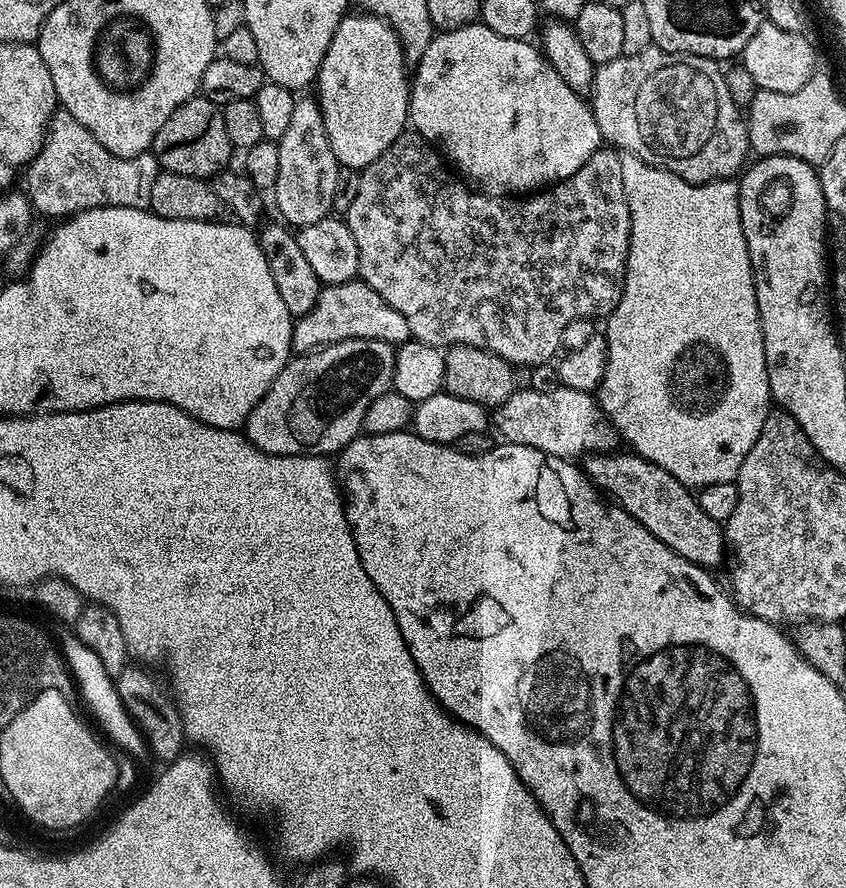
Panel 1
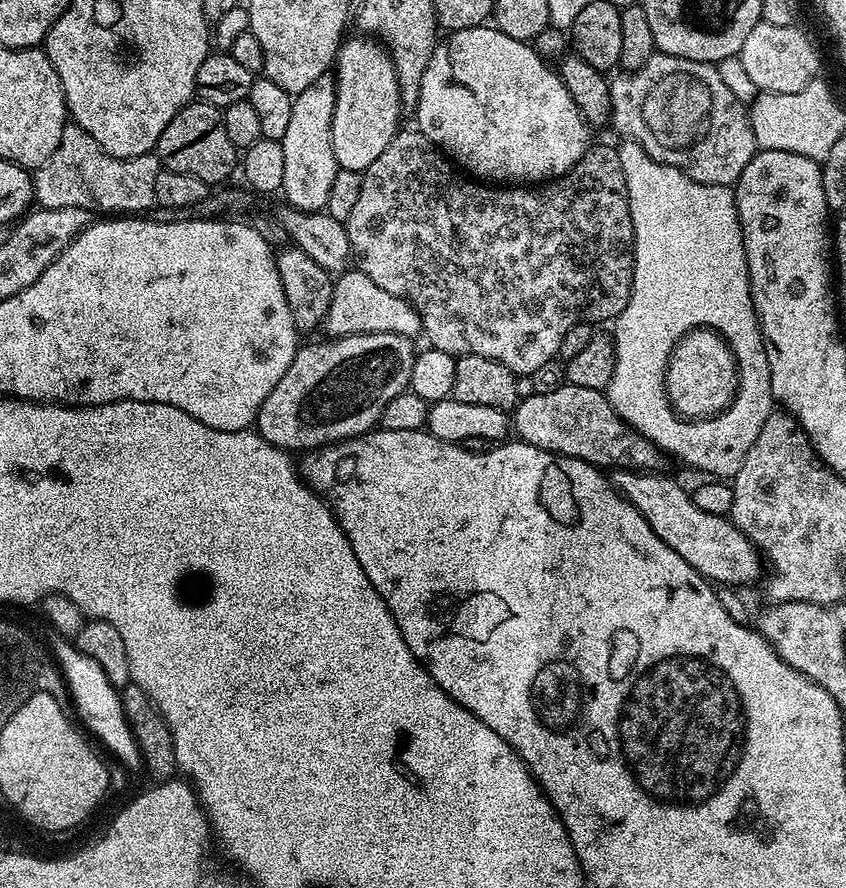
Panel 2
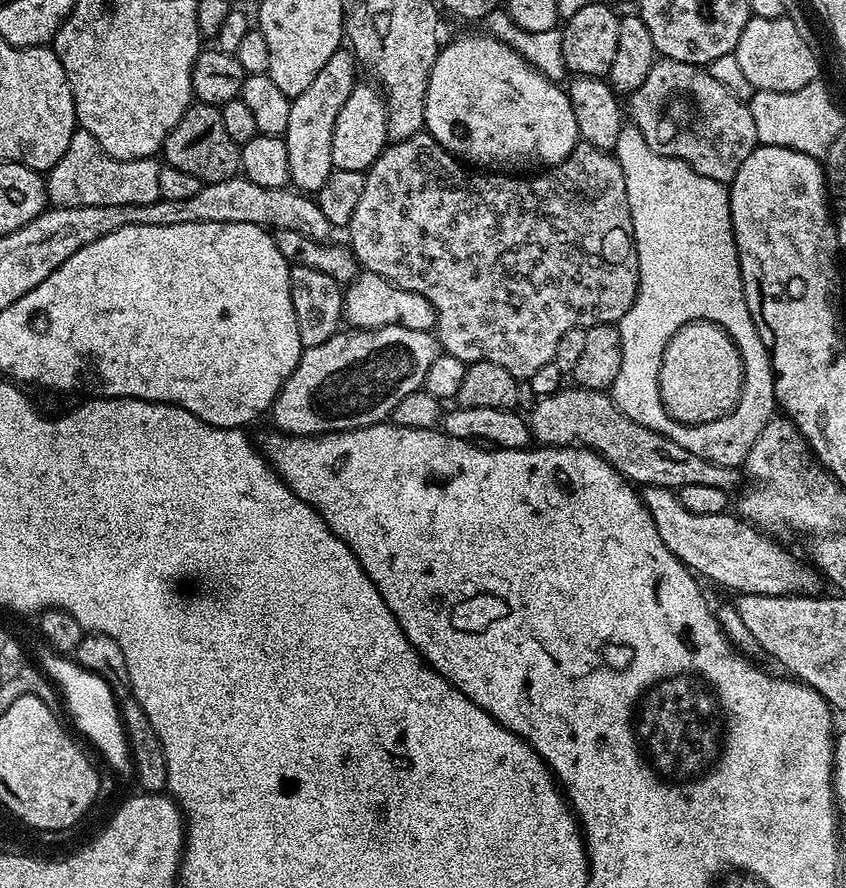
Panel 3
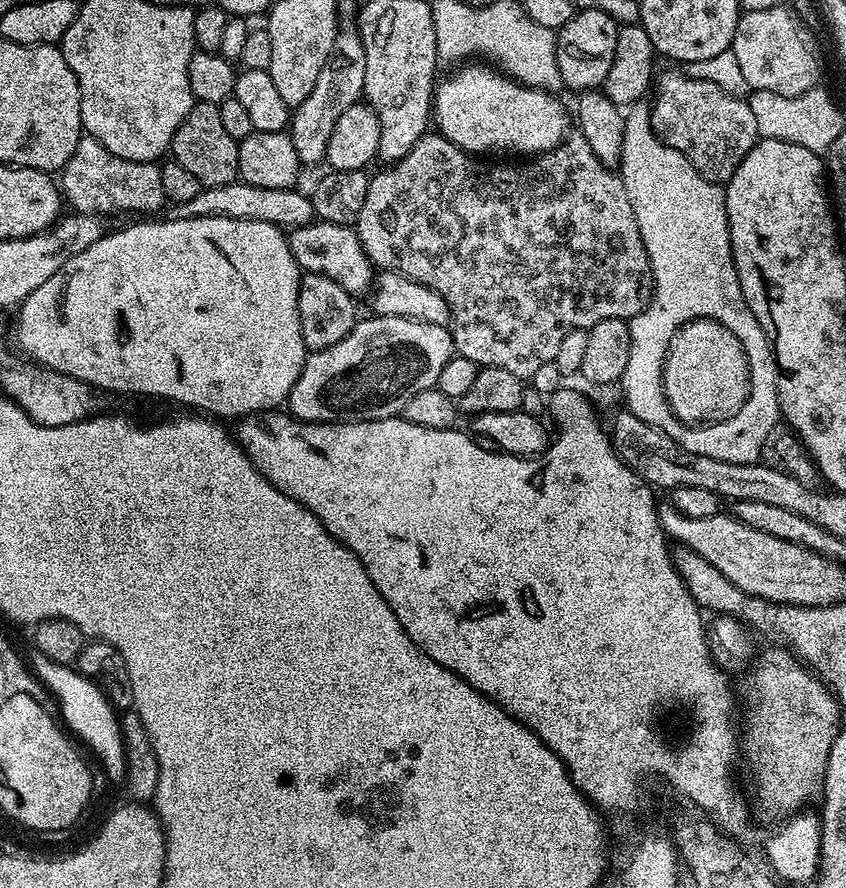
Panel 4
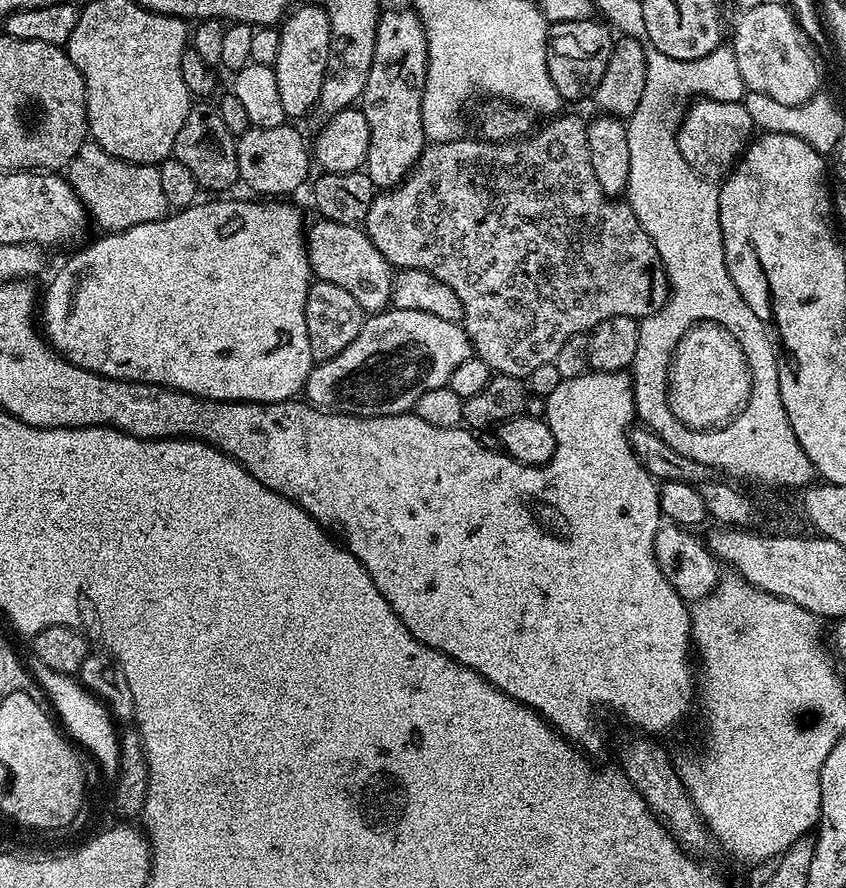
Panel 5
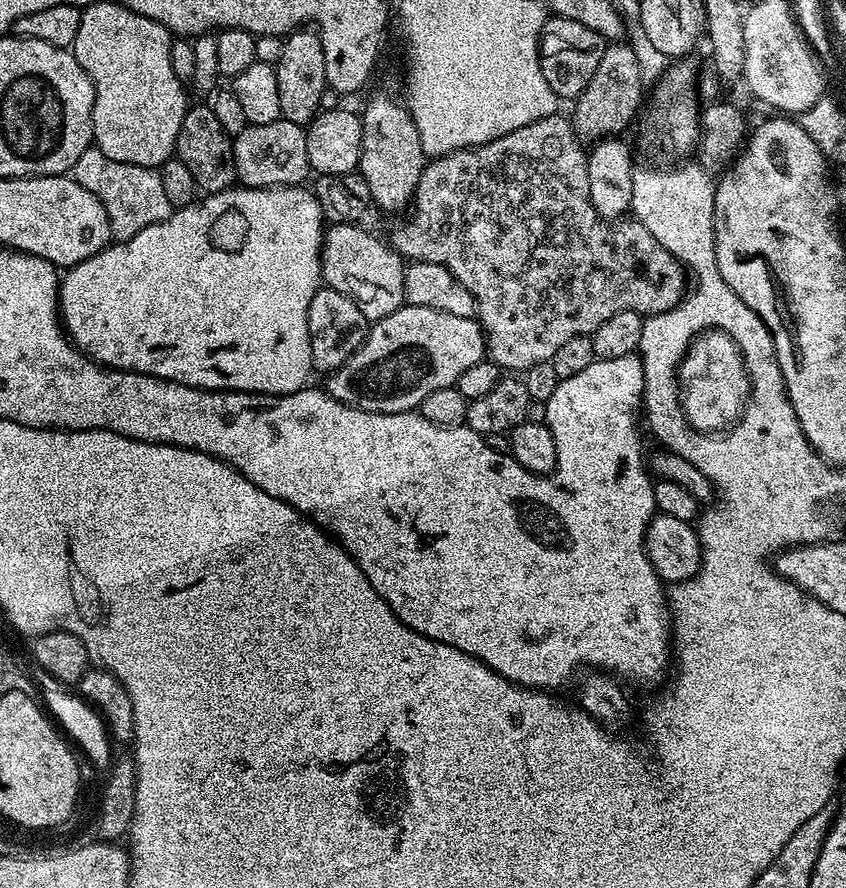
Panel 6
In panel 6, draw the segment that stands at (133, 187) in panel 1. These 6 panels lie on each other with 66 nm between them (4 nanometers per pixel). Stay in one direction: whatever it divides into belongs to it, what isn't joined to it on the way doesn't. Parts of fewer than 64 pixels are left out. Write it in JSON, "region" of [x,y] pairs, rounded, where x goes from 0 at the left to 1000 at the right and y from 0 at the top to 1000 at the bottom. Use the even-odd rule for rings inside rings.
{"region":[[[106,164],[97,178],[87,182],[83,197],[102,214],[106,214],[116,227],[121,227],[121,236],[125,236],[130,259],[138,271],[158,268],[158,264],[168,264],[173,255],[182,255],[204,241],[186,190],[158,187],[154,182],[135,182],[125,178],[118,167]]]}

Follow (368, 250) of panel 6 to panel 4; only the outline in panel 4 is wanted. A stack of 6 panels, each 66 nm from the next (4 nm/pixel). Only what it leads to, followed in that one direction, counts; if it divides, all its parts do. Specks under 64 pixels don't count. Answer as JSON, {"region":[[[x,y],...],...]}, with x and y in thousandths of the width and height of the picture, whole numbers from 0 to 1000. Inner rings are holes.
{"region":[[[374,248],[365,253],[344,258],[339,267],[344,285],[348,286],[349,294],[358,307],[390,312],[418,336],[428,330],[431,332],[439,325],[444,312],[442,300],[428,282],[420,258],[413,253]]]}

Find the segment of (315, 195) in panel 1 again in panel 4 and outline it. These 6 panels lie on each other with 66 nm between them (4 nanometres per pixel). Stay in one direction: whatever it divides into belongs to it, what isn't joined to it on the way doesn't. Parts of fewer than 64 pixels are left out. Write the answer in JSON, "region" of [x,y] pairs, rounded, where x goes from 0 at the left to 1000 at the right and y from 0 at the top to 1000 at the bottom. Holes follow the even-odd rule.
{"region":[[[403,30],[397,37],[390,65],[385,65],[385,74],[381,74],[381,83],[376,83],[376,92],[371,92],[371,101],[366,101],[366,110],[362,110],[362,115],[357,115],[357,119],[352,119],[343,131],[343,152],[356,186],[384,184],[385,160],[390,160],[395,137],[400,137],[414,119],[427,116],[431,92],[433,56],[424,35],[420,30]]]}

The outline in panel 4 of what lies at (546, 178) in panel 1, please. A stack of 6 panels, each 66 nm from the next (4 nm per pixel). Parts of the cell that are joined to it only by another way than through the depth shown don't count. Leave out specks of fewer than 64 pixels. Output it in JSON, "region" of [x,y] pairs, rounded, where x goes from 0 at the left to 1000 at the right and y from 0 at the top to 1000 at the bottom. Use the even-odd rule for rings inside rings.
{"region":[[[553,70],[540,77],[535,86],[524,87],[514,96],[513,140],[520,143],[519,152],[546,170],[611,171],[611,177],[628,178],[657,167],[673,152],[673,127],[667,127],[651,102],[616,95],[572,70]]]}

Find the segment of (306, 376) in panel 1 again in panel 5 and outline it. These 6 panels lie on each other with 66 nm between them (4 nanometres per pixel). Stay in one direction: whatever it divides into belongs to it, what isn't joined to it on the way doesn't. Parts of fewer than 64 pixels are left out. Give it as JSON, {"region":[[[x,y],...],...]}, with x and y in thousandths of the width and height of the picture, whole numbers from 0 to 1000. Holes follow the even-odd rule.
{"region":[[[460,346],[436,355],[428,372],[404,399],[377,407],[359,431],[358,445],[363,454],[385,464],[407,464],[410,468],[472,468],[491,461],[494,448],[504,439],[518,439],[528,434],[532,421],[546,412],[553,401],[559,400],[558,386],[548,375],[547,368],[538,360],[513,358],[499,349],[475,349]]]}

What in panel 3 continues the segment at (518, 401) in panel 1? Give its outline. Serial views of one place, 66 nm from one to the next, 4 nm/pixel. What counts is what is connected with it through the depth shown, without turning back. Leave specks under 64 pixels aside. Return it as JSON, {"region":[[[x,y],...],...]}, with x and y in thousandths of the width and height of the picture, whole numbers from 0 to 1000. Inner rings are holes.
{"region":[[[684,435],[663,436],[661,441],[639,446],[628,456],[622,472],[630,497],[638,502],[699,505],[723,527],[728,527],[752,547],[778,547],[803,552],[806,547],[849,547],[862,556],[875,545],[874,526],[864,527],[825,516],[811,502],[787,493],[783,488],[754,480],[749,471],[740,471],[730,462],[719,441],[703,441]]]}

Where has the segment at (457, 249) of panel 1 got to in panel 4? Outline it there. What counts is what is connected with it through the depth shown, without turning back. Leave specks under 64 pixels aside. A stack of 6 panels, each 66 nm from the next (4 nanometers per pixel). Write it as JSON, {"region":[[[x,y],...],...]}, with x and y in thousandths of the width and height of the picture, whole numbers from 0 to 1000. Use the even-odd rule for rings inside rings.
{"region":[[[684,146],[677,148],[675,151],[668,153],[667,159],[657,167],[652,167],[648,171],[639,171],[638,175],[628,177],[623,182],[610,182],[615,185],[566,185],[563,180],[566,179],[561,175],[546,170],[546,168],[537,164],[525,153],[519,151],[502,151],[494,160],[489,160],[489,167],[485,169],[485,173],[480,173],[474,180],[460,184],[455,188],[459,189],[455,194],[449,194],[446,198],[441,197],[436,202],[435,213],[433,214],[433,227],[428,231],[428,241],[423,241],[418,253],[422,268],[427,273],[427,279],[441,300],[448,300],[455,306],[469,306],[476,311],[483,311],[489,318],[499,318],[499,322],[508,322],[508,327],[518,327],[518,331],[522,331],[522,336],[534,355],[532,361],[534,391],[543,400],[556,403],[556,408],[560,408],[565,412],[603,417],[603,421],[612,421],[616,426],[628,426],[631,417],[637,417],[641,411],[656,407],[657,400],[660,399],[660,389],[664,386],[664,381],[669,381],[669,376],[674,372],[678,372],[680,369],[701,369],[703,365],[712,363],[712,358],[735,358],[736,360],[743,361],[748,356],[753,356],[770,340],[771,325],[773,323],[771,318],[771,301],[768,300],[768,291],[764,286],[764,277],[759,273],[759,264],[752,253],[749,236],[745,232],[745,223],[740,223],[738,202],[725,193],[725,190],[717,189],[712,182],[707,182],[702,169],[697,169],[697,160],[693,160],[693,155],[688,155]]]}

